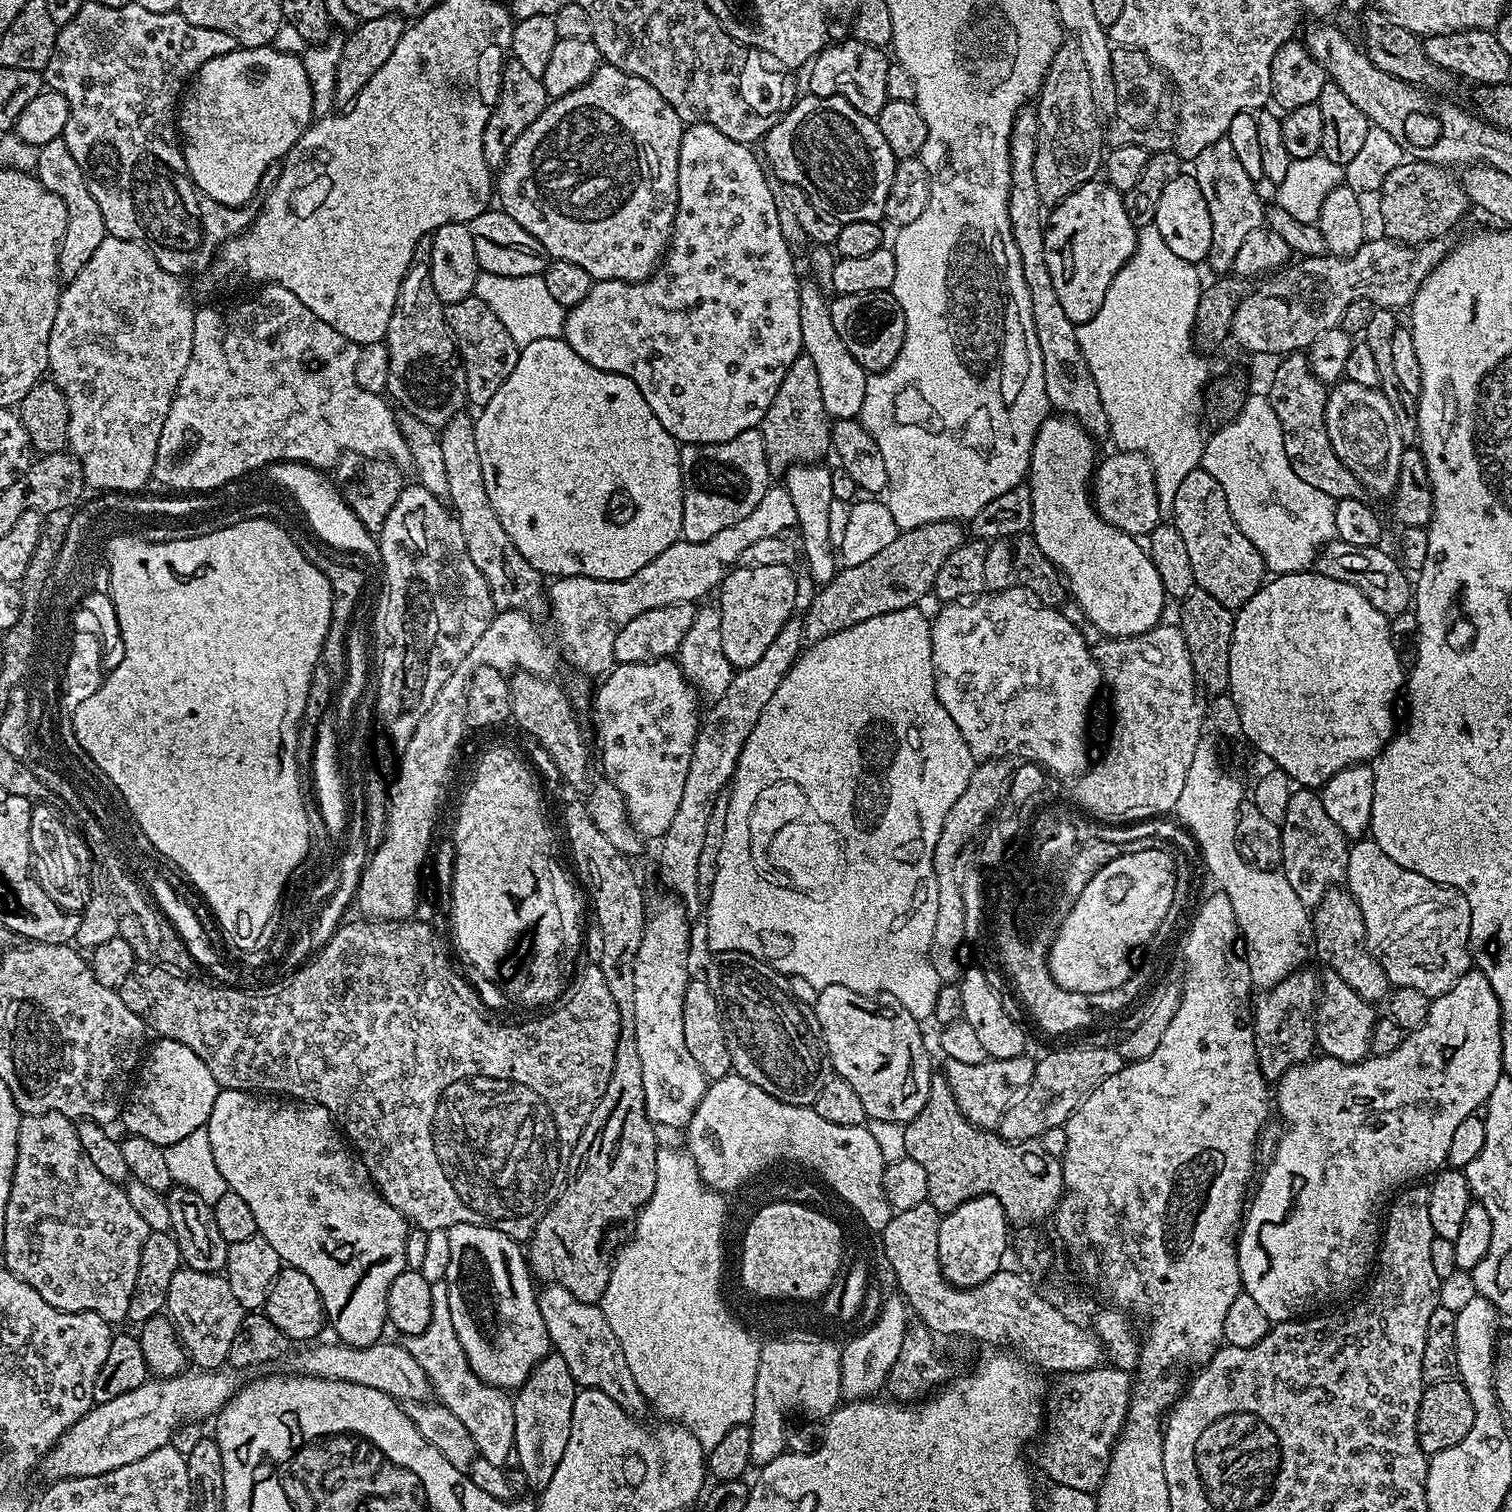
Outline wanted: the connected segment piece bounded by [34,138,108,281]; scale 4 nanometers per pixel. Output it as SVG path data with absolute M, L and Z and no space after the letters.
M64 139L39 145L39 150L34 175L42 182L42 186L46 186L46 190L62 198L68 211L66 234L64 241L60 243L60 276L65 281L70 281L80 273L82 266L86 266L86 262L90 262L94 250L102 246L104 237L108 235L106 222L102 218L102 209L98 202L94 202L94 194L90 194L88 179L84 177L78 162L74 162L74 154L70 154L70 146L66 146Z

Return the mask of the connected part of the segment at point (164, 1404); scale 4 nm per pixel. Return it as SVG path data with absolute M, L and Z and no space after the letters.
M192 1370L187 1374L171 1376L168 1379L149 1378L138 1390L130 1390L130 1394L121 1394L118 1398L110 1398L110 1402L96 1404L90 1411L51 1448L43 1457L42 1468L52 1475L53 1481L67 1480L70 1476L101 1476L107 1472L118 1470L122 1466L130 1466L130 1462L138 1462L146 1458L146 1454L154 1454L154 1450L169 1447L174 1433L181 1424L204 1422L204 1419L215 1417L220 1409L236 1395L238 1383L224 1370Z

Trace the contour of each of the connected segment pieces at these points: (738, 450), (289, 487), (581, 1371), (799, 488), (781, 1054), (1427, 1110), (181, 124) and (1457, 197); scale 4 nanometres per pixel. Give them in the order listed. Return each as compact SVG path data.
M759 427L746 430L734 438L721 444L698 444L687 453L682 464L684 474L684 509L682 510L682 536L690 542L706 542L718 534L718 530L726 530L726 526L734 526L734 522L742 522L758 502L768 493L770 473L766 446Z
M280 461L269 465L266 475L274 485L292 494L309 526L322 541L338 550L364 556L373 564L379 563L379 541L373 536L373 533L368 532L362 526L362 522L350 510L349 504L344 500L337 485L334 482L332 484L323 471L296 461Z
M545 1283L539 1289L538 1299L549 1345L566 1358L566 1366L576 1385L602 1390L602 1394L610 1394L610 1398L614 1398L614 1402L628 1413L639 1413L639 1408L646 1404L644 1395L642 1390L638 1390L638 1382L634 1382L634 1374L630 1374L626 1354L622 1354L622 1346L618 1338L614 1338L614 1330L610 1330L610 1322L606 1322L602 1309L574 1298L574 1294L561 1284Z
M823 463L793 464L782 476L782 487L790 494L790 502L794 502L796 528L804 539L804 556L808 559L806 572L812 576L817 586L828 584L836 577L838 571L838 556L833 551L834 545L828 540L830 506L833 498L830 490L830 471L824 467Z
M718 952L715 953L714 959L724 965L721 968L716 964L710 965L706 979L718 1002L726 1034L726 1046L732 1059L732 1072L746 1078L746 1082L754 1082L754 1086L766 1090L766 1094L787 1104L815 1105L826 1069L825 1061L822 1059L822 1040L814 1027L809 1009L794 999L788 991L785 977L766 962L756 960L745 952Z
M1479 970L1465 972L1458 978L1458 982L1454 982L1454 986L1450 990L1446 990L1429 1003L1424 1021L1417 1028L1411 1029L1401 1039L1398 1047L1388 1048L1381 1052L1384 1052L1381 1056L1369 1055L1367 1060L1362 1060L1359 1064L1347 1064L1342 1060L1334 1059L1333 1056L1326 1055L1321 1055L1320 1060L1296 1062L1279 1077L1278 1083L1275 1085L1274 1104L1275 1107L1276 1104L1280 1107L1280 1116L1284 1119L1284 1124L1288 1129L1281 1134L1280 1141L1276 1144L1276 1153L1273 1154L1272 1161L1269 1162L1268 1169L1265 1170L1264 1177L1260 1180L1260 1185L1258 1185L1259 1180L1255 1185L1254 1195L1247 1205L1246 1215L1243 1217L1242 1227L1238 1233L1236 1248L1243 1291L1246 1293L1247 1299L1258 1302L1258 1307L1262 1310L1262 1314L1266 1314L1269 1322L1304 1318L1317 1310L1327 1309L1324 1308L1327 1304L1336 1304L1339 1300L1346 1299L1364 1279L1367 1281L1378 1260L1378 1249L1382 1239L1382 1217L1385 1215L1394 1193L1419 1181L1416 1180L1419 1176L1426 1175L1425 1177L1427 1177L1429 1174L1435 1173L1447 1161L1451 1138L1455 1128L1462 1123L1462 1118L1473 1115L1487 1105L1494 1086L1501 1078L1504 1063L1502 1062L1500 1003L1483 972Z
M238 46L225 56L210 58L210 62L202 65L191 81L190 92L191 88L192 96L183 97L178 112L178 135L182 141L184 167L188 169L197 189L211 203L226 208L247 205L264 171L272 163L275 165L283 161L309 124L313 123L312 87L306 78L303 59L279 52L275 46Z
M1400 162L1396 168L1390 168L1379 181L1380 184L1380 220L1384 223L1383 235L1395 240L1397 244L1421 244L1423 240L1435 240L1447 237L1448 230L1460 219L1464 211L1470 208L1470 201L1461 181L1455 176L1447 176L1443 167L1423 162Z

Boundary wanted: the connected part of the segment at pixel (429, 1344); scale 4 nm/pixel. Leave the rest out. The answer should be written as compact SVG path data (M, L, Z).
M447 1283L432 1285L432 1293L434 1318L430 1320L430 1326L426 1326L423 1334L411 1341L412 1353L416 1355L428 1377L436 1379L434 1392L439 1403L446 1405L466 1426L466 1430L470 1430L470 1438L474 1438L479 1459L494 1462L494 1466L504 1468L508 1464L508 1455L516 1444L517 1405L513 1397L512 1400L508 1397L511 1395L505 1389L495 1388L493 1384L480 1380L468 1365L468 1359L454 1330L452 1314L448 1309L450 1289Z

